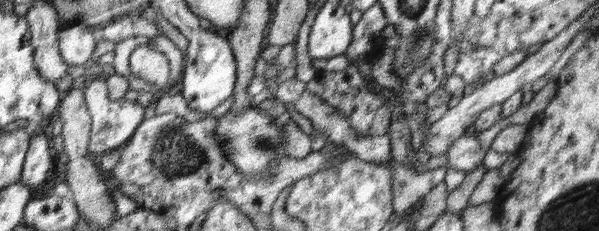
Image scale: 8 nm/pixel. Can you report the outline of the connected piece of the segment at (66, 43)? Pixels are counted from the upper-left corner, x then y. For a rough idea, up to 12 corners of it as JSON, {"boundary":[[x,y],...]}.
{"boundary":[[64,28],[61,57],[68,65],[91,59],[95,37],[91,29]]}

